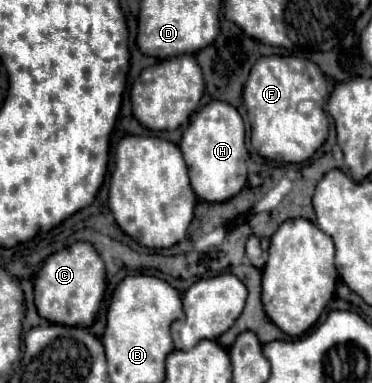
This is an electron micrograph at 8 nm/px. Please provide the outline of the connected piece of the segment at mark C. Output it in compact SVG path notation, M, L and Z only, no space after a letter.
M76 242L72 248L64 248L52 254L34 278L36 308L40 318L64 324L64 326L92 326L98 318L100 304L106 292L106 270L100 254L90 242Z

